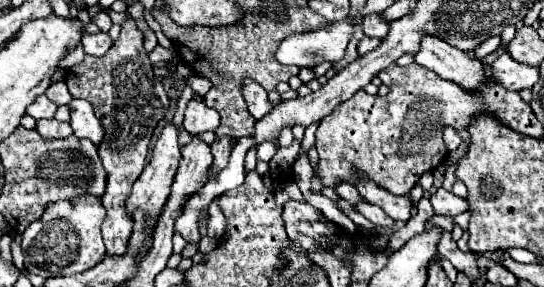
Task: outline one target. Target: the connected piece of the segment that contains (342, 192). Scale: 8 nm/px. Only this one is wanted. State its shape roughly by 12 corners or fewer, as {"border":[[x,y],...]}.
{"border":[[340,182],[334,190],[350,204],[362,200],[350,182]]}

